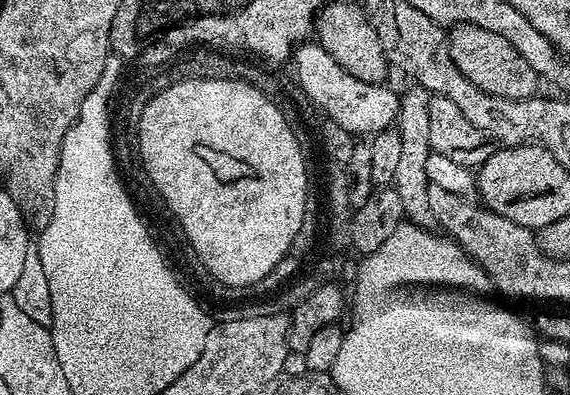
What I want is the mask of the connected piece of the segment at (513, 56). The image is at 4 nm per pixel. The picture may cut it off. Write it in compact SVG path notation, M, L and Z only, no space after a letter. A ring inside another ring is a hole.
M460 24L448 34L448 39L455 67L459 67L459 71L467 75L467 79L471 79L475 87L502 99L518 101L538 96L537 73L531 67L531 63L527 63L527 59L523 59L523 55L519 55L519 51L515 51L515 47L503 35L497 35L495 31L483 27Z

